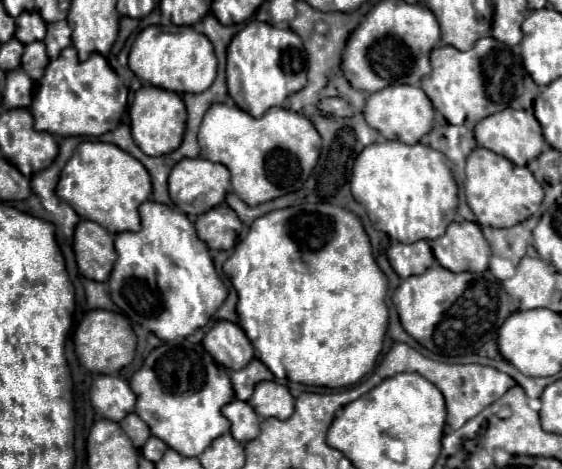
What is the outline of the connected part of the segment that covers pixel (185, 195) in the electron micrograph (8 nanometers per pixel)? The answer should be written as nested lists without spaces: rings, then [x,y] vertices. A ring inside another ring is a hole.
[[[195,157],[195,159],[181,159],[171,175],[169,175],[169,195],[171,201],[177,205],[179,211],[187,213],[187,215],[201,215],[209,209],[213,209],[215,205],[225,201],[225,195],[229,193],[229,171],[223,165],[211,163],[207,159]]]

